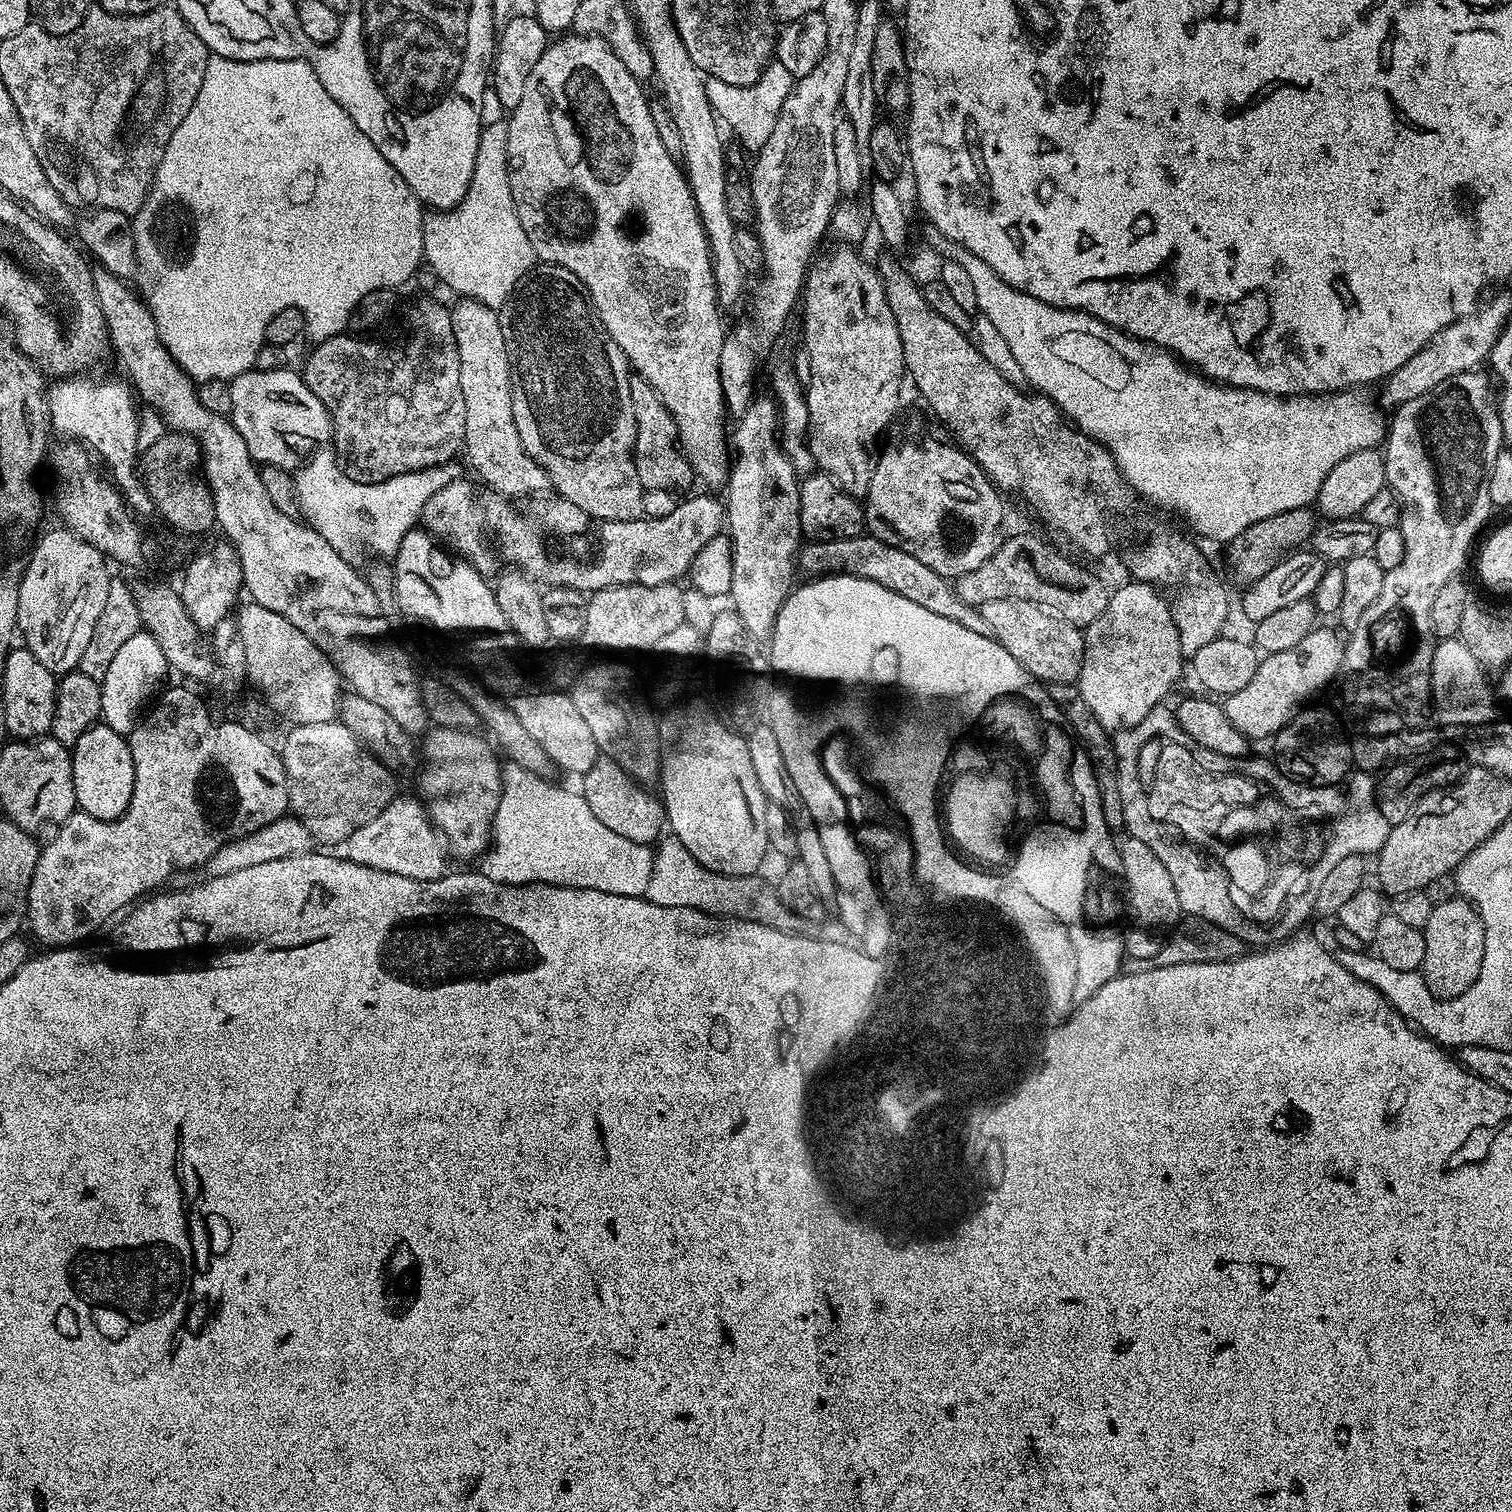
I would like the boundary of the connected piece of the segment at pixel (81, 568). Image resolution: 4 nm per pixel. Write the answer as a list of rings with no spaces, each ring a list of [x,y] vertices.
[[[55,526],[32,548],[32,557],[24,568],[24,576],[19,577],[18,610],[16,626],[19,635],[24,635],[23,643],[32,651],[34,658],[46,666],[46,670],[63,674],[80,667],[82,653],[90,642],[90,634],[94,634],[94,626],[98,622],[98,614],[102,614],[102,606],[106,602],[106,590],[110,573],[104,563],[104,553],[90,546],[82,538],[69,532],[63,526]]]

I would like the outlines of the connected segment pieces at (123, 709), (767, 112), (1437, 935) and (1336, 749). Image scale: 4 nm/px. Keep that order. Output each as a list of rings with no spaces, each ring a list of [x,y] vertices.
[[[143,630],[136,632],[134,638],[127,640],[114,654],[110,667],[100,681],[102,690],[100,715],[103,723],[108,724],[110,730],[114,730],[118,735],[127,737],[136,727],[142,709],[157,695],[158,689],[165,683],[164,675],[169,675],[169,672],[166,654],[162,654],[162,646],[158,646],[158,642],[154,642],[154,638],[148,632]]]
[[[769,62],[750,86],[730,86],[730,82],[708,78],[705,79],[704,89],[713,112],[725,125],[728,123],[732,127],[733,134],[749,148],[749,153],[755,154],[762,146],[766,146],[766,138],[770,138],[770,133],[774,130],[774,122],[778,120],[782,102],[786,102],[793,83],[794,78],[790,70],[786,70],[786,66]]]
[[[1455,898],[1433,903],[1432,913],[1422,929],[1426,938],[1426,958],[1422,975],[1426,986],[1440,1000],[1466,994],[1482,970],[1484,924],[1471,900]]]
[[[1301,711],[1281,732],[1274,737],[1277,756],[1275,763],[1285,776],[1302,784],[1333,786],[1348,772],[1350,744],[1340,733],[1336,720],[1328,712]]]

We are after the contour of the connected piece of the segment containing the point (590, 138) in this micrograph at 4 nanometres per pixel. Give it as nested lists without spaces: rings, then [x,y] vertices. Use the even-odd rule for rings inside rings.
[[[564,34],[559,38],[553,39],[548,45],[548,49],[544,51],[542,56],[538,58],[538,62],[534,62],[534,70],[530,70],[530,78],[526,78],[526,90],[522,90],[522,102],[518,102],[516,108],[511,109],[510,115],[507,117],[508,137],[506,138],[506,158],[508,159],[508,185],[512,191],[514,198],[514,206],[518,214],[518,222],[522,222],[522,230],[526,230],[526,238],[530,238],[530,246],[536,252],[537,261],[546,264],[557,264],[566,269],[579,283],[582,285],[583,291],[586,293],[587,299],[590,301],[596,318],[600,325],[604,327],[608,337],[614,342],[618,342],[618,346],[624,352],[624,357],[627,358],[631,371],[637,376],[641,376],[646,382],[650,382],[650,386],[654,386],[654,390],[658,394],[658,398],[662,398],[662,402],[666,406],[666,410],[670,410],[670,414],[676,423],[676,434],[678,437],[679,447],[682,449],[689,469],[704,484],[709,484],[712,488],[723,489],[728,483],[728,466],[730,463],[730,444],[726,439],[726,428],[724,432],[724,424],[720,419],[726,416],[724,407],[724,395],[722,394],[722,382],[720,381],[720,355],[724,349],[724,338],[726,335],[726,327],[720,321],[718,309],[718,301],[716,299],[716,286],[712,279],[712,260],[708,251],[708,240],[704,237],[704,227],[700,222],[700,215],[696,209],[696,203],[692,197],[692,191],[688,189],[688,180],[684,177],[681,165],[677,160],[672,158],[666,152],[666,146],[662,146],[662,138],[658,138],[658,130],[654,127],[654,118],[652,117],[652,109],[650,100],[644,97],[641,81],[635,80],[630,74],[630,70],[626,70],[626,66],[622,66],[622,62],[618,62],[618,58],[610,50],[610,46],[605,40],[599,36],[590,36],[587,34]]]

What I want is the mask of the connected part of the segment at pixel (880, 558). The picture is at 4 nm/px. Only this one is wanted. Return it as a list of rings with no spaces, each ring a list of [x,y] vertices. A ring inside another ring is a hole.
[[[861,534],[854,538],[805,543],[798,552],[798,568],[799,571],[804,571],[805,577],[808,578],[857,576],[870,582],[878,582],[878,586],[886,586],[894,590],[894,594],[902,594],[902,598],[918,602],[920,610],[942,614],[942,618],[950,618],[950,622],[958,622],[958,626],[966,626],[966,630],[974,630],[974,634],[988,635],[988,627],[979,607],[962,602],[949,577],[934,574],[934,570],[930,570],[930,566],[925,566],[923,562],[918,562],[914,554],[906,554],[906,550],[898,550],[898,546],[890,546],[874,535]]]

